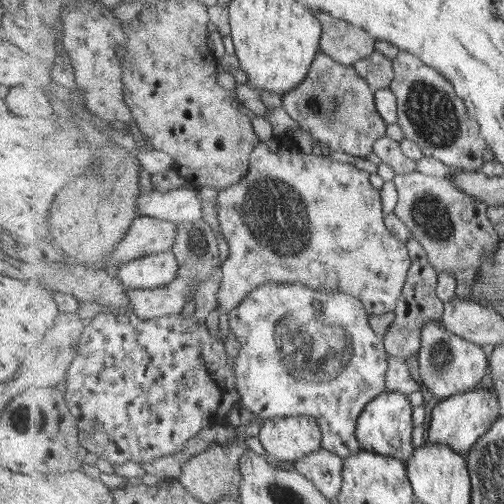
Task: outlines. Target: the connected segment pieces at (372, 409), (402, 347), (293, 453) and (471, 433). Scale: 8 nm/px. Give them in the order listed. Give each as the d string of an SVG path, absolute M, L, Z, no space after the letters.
M389 391L377 396L377 399L374 399L365 408L365 411L361 412L356 435L363 449L408 462L415 451L411 442L413 440L411 438L413 436L413 406L411 406L408 396Z
M394 212L386 215L386 225L391 232L405 243L408 243L409 252L412 256L413 264L408 272L408 282L404 286L395 312L395 321L391 323L389 331L385 334L384 344L388 355L391 357L406 358L417 356L422 348L422 334L424 334L425 324L432 321L441 320L444 315L444 301L438 296L437 287L440 273L435 266L429 262L428 252L424 245L420 243L409 230L409 226L400 219Z
M312 416L264 419L259 440L265 450L281 461L293 461L323 448L323 432Z
M480 386L472 392L449 396L440 400L430 414L428 442L449 445L453 451L467 456L475 444L479 442L479 439L489 432L493 423L500 417L500 401L492 389L485 389Z

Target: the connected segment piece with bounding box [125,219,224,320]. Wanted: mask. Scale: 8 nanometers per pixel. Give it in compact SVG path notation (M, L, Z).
M199 219L193 223L193 240L187 240L187 250L189 256L181 256L179 276L171 284L155 289L131 289L125 288L125 293L130 300L130 312L140 316L144 320L155 317L164 317L183 312L187 299L194 300L194 292L199 283L203 283L207 277L213 277L221 268L224 262L219 260L219 244L215 239L213 228L204 219Z

